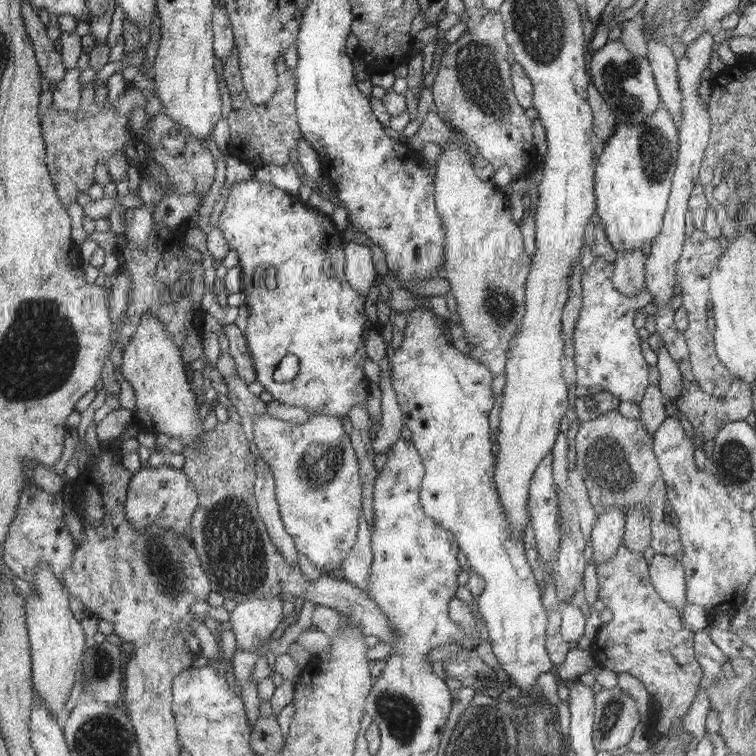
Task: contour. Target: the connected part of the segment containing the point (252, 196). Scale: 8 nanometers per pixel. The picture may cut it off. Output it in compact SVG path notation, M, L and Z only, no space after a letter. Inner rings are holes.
M254 178L249 180L242 180L235 182L232 185L230 194L226 198L226 206L219 216L219 221L216 226L223 232L223 237L229 244L231 251L235 251L239 256L239 267L242 270L243 287L241 292L246 294L247 308L249 312L248 324L246 327L245 338L248 342L248 349L250 349L250 357L252 357L252 363L254 363L254 369L256 369L256 380L262 384L266 392L272 394L272 398L280 403L284 403L288 406L300 406L308 413L312 415L328 415L338 417L338 419L348 417L349 410L355 404L363 404L369 402L369 397L366 396L366 390L368 390L368 380L364 378L364 372L362 372L362 358L366 356L366 334L368 330L372 330L373 324L366 318L364 314L364 300L362 300L362 292L358 292L352 285L350 285L349 278L345 272L346 256L345 250L342 250L342 240L340 240L340 234L338 230L334 228L332 220L328 218L327 213L322 213L314 210L307 197L305 201L300 200L300 196L290 195L283 192L281 189L276 188L273 184L263 183L262 181ZM287 354L294 354L299 359L299 370L296 376L287 382L274 381L272 375L276 370L280 360Z

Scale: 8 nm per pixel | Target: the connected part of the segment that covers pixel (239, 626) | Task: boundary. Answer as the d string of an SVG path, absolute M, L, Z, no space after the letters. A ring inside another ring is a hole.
M280 595L236 604L229 621L236 637L236 648L250 651L273 636L274 630L283 622L282 604L284 600Z

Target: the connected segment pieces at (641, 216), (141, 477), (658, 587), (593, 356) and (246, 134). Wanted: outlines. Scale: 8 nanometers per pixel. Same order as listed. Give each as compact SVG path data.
M664 105L642 124L618 122L612 137L598 156L597 213L604 223L606 238L616 252L643 249L664 228L668 196L672 195L679 126Z
M169 465L150 467L142 466L128 482L126 492L126 520L134 525L136 531L148 530L148 525L158 524L160 527L172 529L177 536L186 538L190 532L192 513L196 511L198 494L194 483L187 478L183 470Z
M655 554L650 562L649 576L660 599L684 611L688 605L688 581L681 562L672 556Z
M596 256L582 273L583 305L572 335L575 351L570 373L577 386L589 389L598 386L618 400L639 404L648 386L648 364L640 352L640 336L632 318L636 310L653 302L654 295L646 288L636 295L622 294L613 284L614 270L614 262Z
M232 47L232 53L223 60L225 85L229 89L231 105L227 113L230 125L230 137L232 146L226 151L238 157L244 163L262 167L268 164L280 166L291 163L288 158L290 150L296 148L300 130L296 122L296 111L294 100L297 100L297 86L294 86L294 74L285 63L281 65L280 87L276 95L265 104L253 104L245 89L244 71L241 69L241 57L238 54L238 47Z

